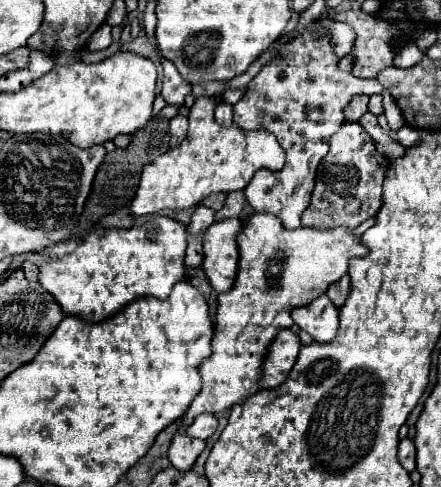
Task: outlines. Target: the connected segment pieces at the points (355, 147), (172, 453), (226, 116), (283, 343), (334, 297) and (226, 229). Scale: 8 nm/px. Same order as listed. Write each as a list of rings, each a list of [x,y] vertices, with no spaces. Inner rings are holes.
[[[346,122],[330,138],[330,152],[326,154],[326,158],[318,166],[312,202],[310,202],[308,210],[302,214],[302,226],[310,226],[310,228],[336,228],[336,226],[344,226],[344,228],[354,230],[364,220],[374,218],[378,214],[380,206],[382,206],[382,184],[384,184],[384,178],[386,178],[388,166],[390,166],[388,158],[378,154],[370,134],[358,122]]]
[[[178,432],[168,448],[168,460],[178,470],[190,470],[204,448],[206,448],[204,440],[190,438],[188,434]]]
[[[222,102],[216,106],[216,122],[220,126],[232,126],[232,104],[228,102]]]
[[[288,328],[280,330],[276,334],[276,338],[272,340],[272,344],[268,346],[268,354],[264,354],[262,376],[258,380],[260,388],[280,386],[290,374],[290,370],[298,358],[298,350],[300,350],[298,336]]]
[[[344,276],[340,282],[332,284],[332,286],[326,290],[326,294],[328,294],[328,298],[330,298],[332,302],[336,302],[336,308],[342,308],[342,306],[344,306],[344,300],[346,300],[348,294],[350,294],[350,276]]]
[[[228,218],[214,222],[204,232],[202,270],[218,294],[228,292],[234,284],[238,270],[236,234],[240,232],[240,228],[242,222],[238,218]]]

